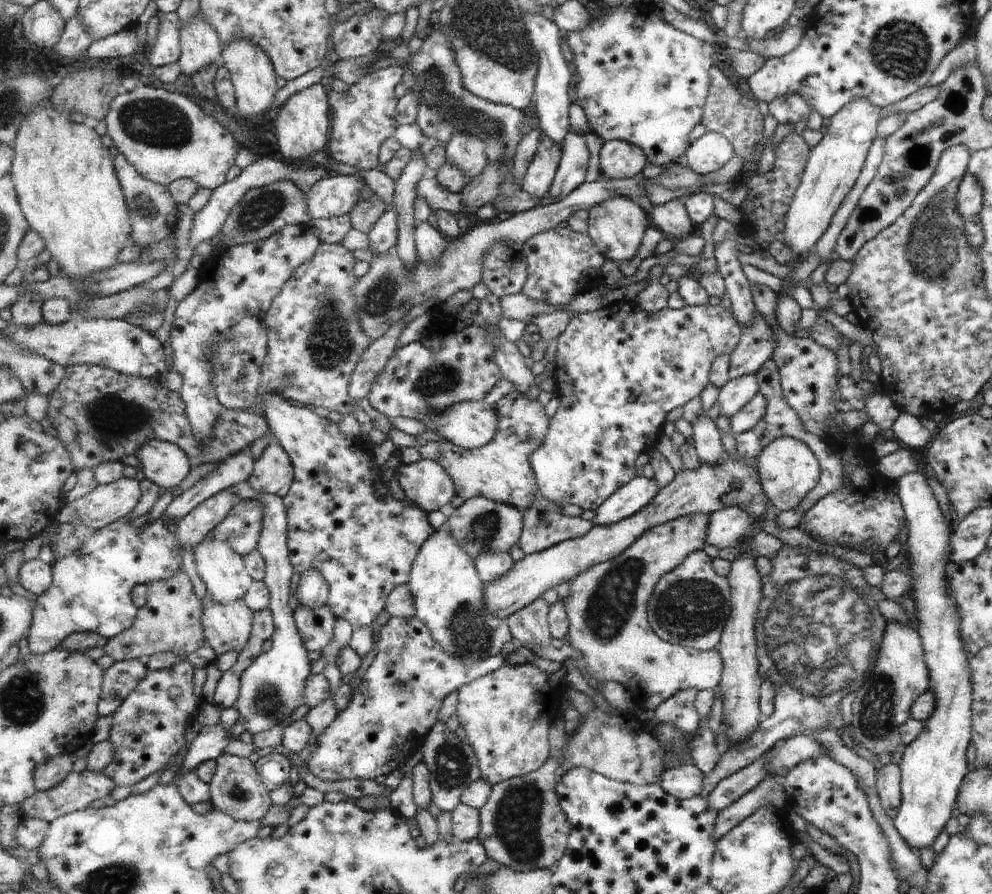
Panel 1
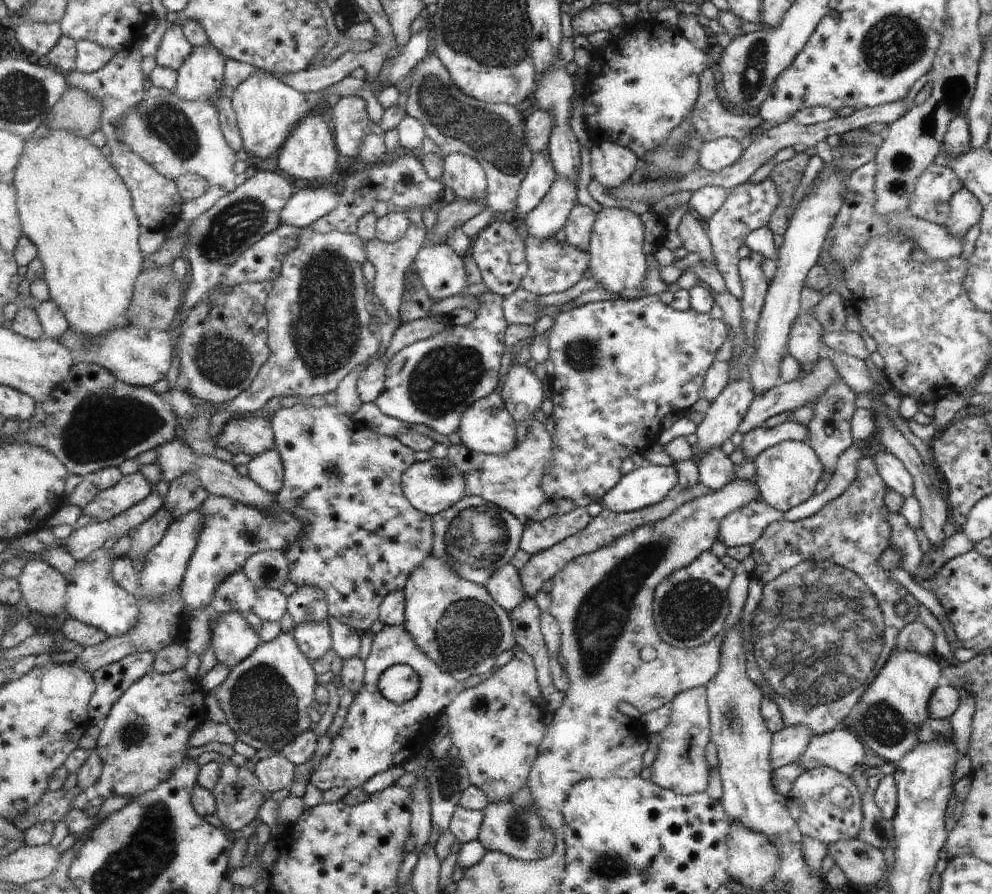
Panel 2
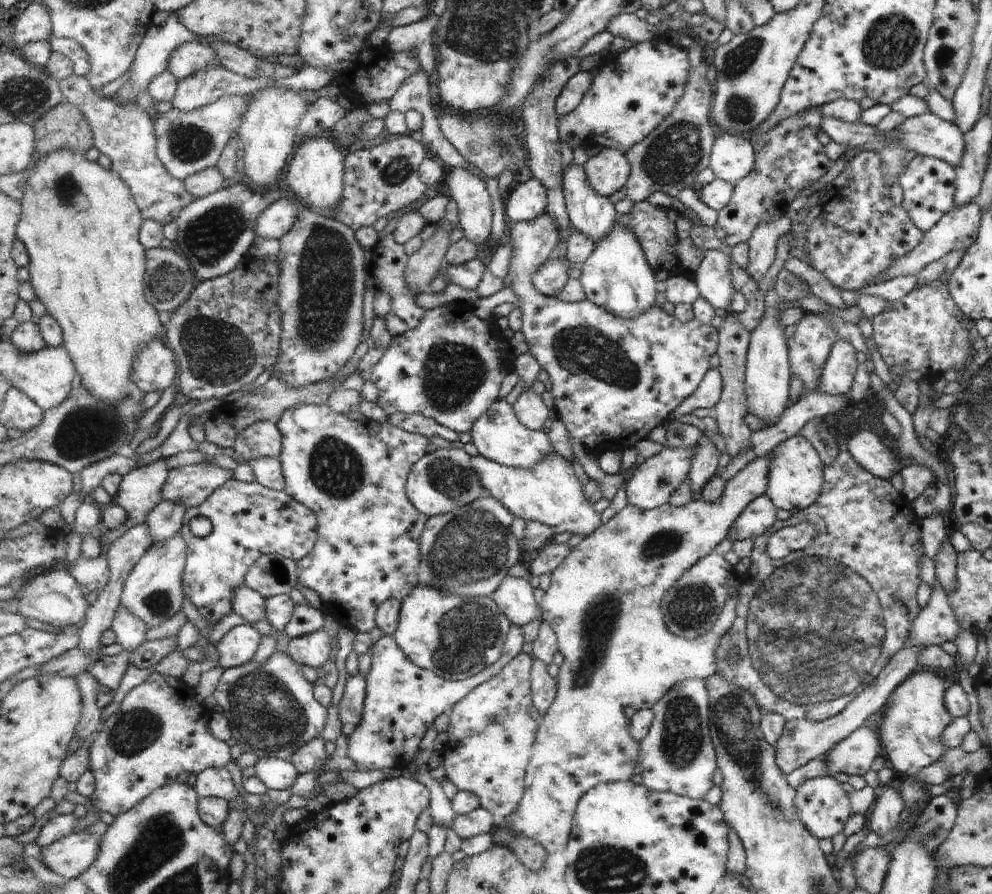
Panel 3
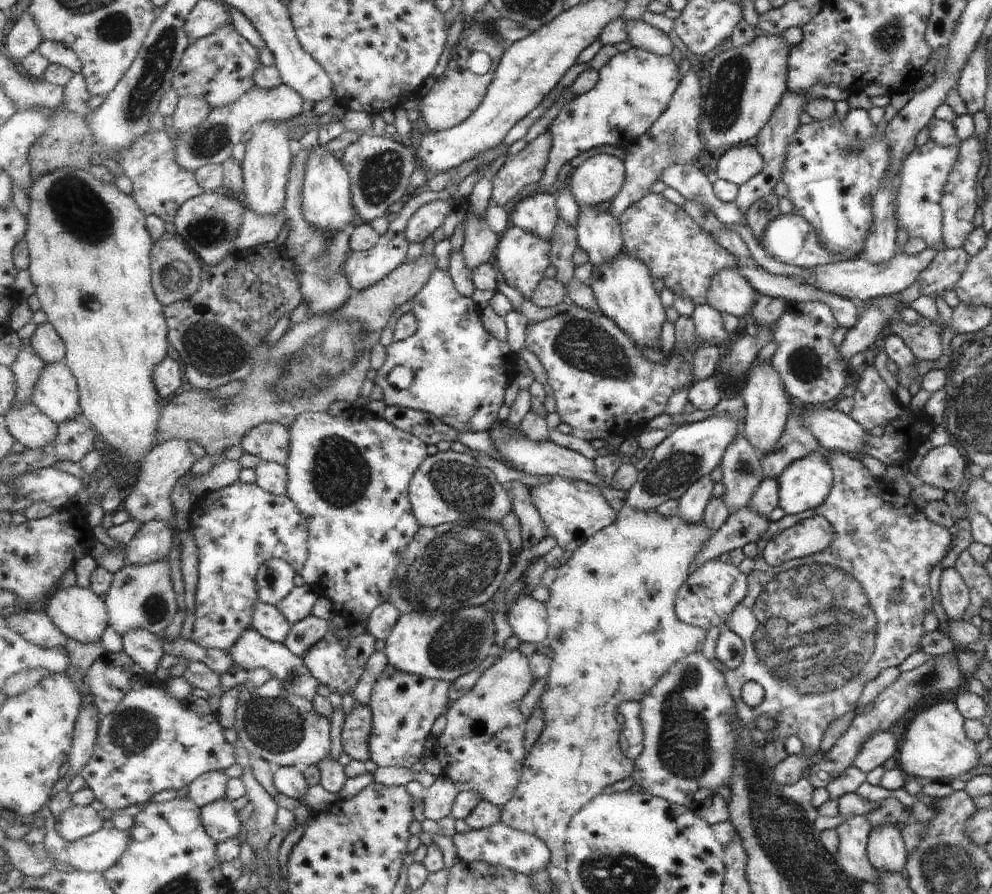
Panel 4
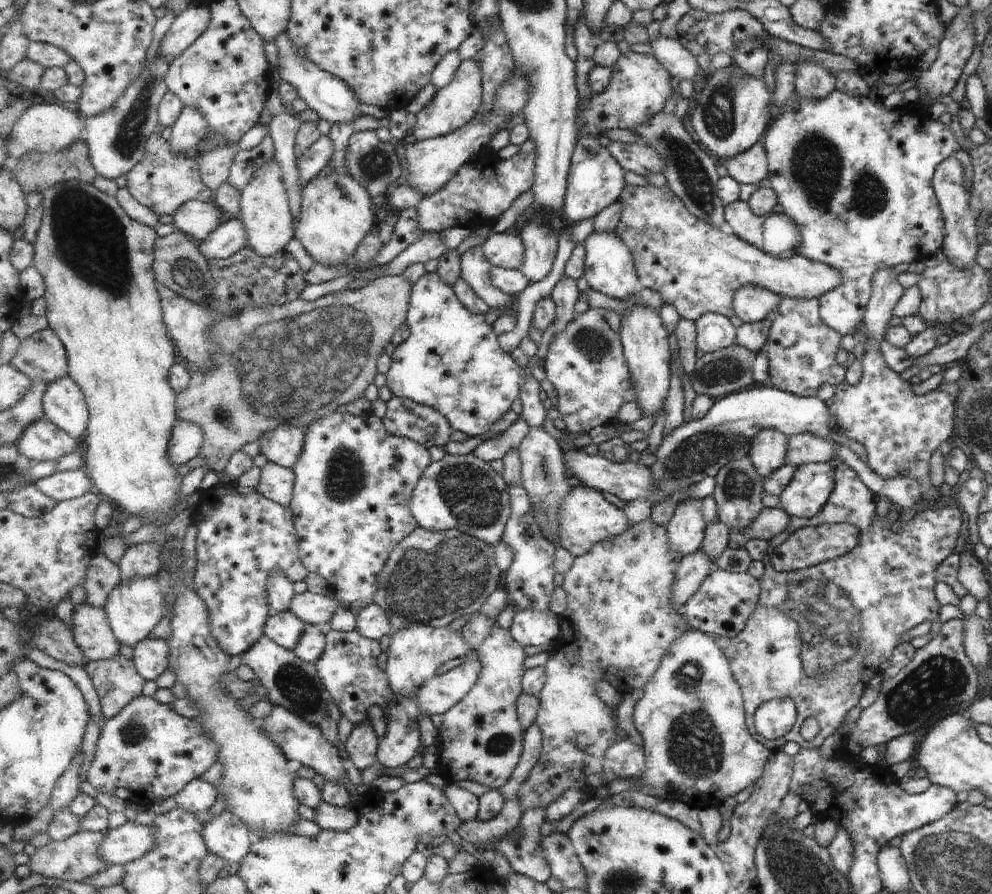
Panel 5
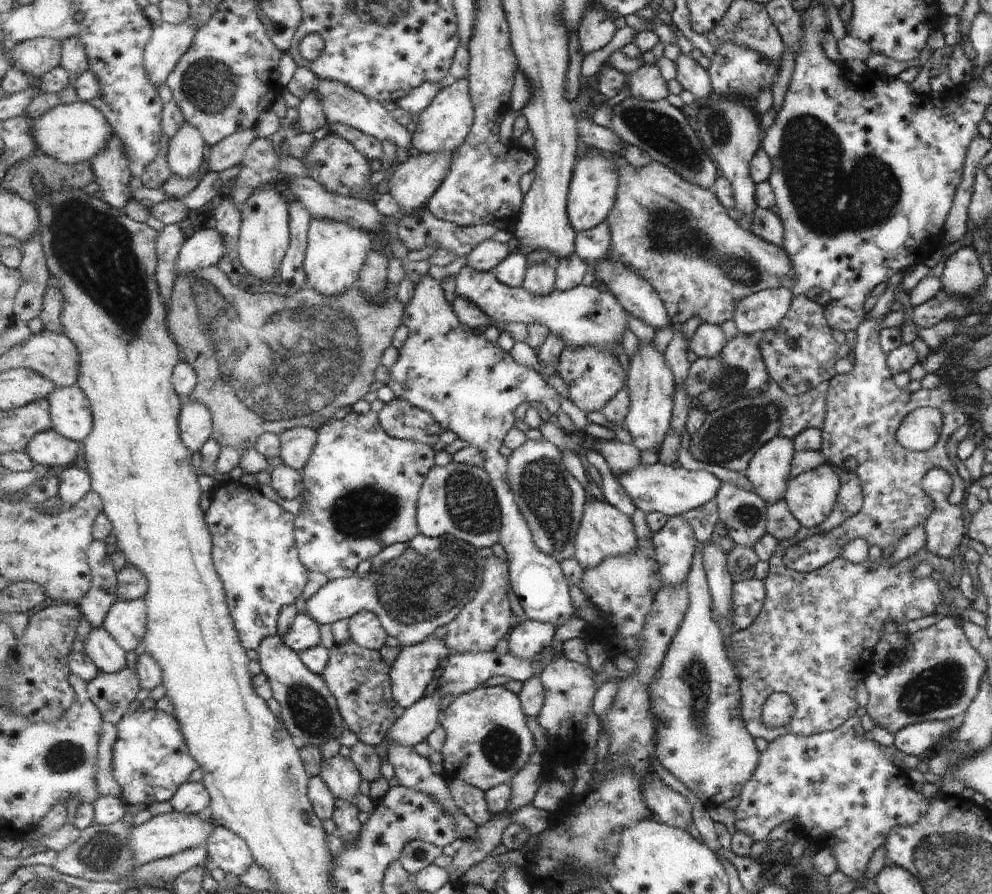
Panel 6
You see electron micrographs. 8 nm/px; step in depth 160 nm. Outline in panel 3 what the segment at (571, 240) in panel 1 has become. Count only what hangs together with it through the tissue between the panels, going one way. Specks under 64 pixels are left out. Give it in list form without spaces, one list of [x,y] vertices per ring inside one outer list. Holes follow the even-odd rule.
[[[566,258],[549,259],[544,262],[544,265],[536,272],[534,276],[535,286],[548,297],[555,297],[567,286],[571,280],[569,278],[569,268],[575,266]]]

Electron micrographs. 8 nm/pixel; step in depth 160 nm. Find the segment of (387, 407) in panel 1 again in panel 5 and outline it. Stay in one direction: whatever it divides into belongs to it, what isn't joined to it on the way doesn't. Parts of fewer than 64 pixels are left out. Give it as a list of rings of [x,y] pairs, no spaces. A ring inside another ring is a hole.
[[[425,273],[414,285],[410,298],[407,324],[410,337],[392,354],[392,367],[386,374],[386,385],[395,397],[411,399],[419,404],[436,408],[445,415],[454,430],[464,432],[468,437],[485,434],[491,426],[501,420],[520,398],[524,376],[530,373],[513,360],[498,341],[493,325],[487,324],[485,315],[471,312],[455,294],[454,287],[443,282],[435,273]]]

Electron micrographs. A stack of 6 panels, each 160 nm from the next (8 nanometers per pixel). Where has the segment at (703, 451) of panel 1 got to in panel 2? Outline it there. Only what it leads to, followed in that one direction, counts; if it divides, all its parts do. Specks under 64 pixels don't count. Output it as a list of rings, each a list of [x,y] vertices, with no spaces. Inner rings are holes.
[[[721,448],[705,452],[699,460],[700,483],[709,490],[721,491],[735,477],[735,464]]]

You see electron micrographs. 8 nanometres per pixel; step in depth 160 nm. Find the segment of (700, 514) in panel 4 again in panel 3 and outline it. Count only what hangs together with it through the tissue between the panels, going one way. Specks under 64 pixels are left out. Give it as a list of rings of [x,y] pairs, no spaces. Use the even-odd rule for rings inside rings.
[[[702,436],[698,449],[692,456],[692,467],[690,470],[690,481],[696,492],[695,499],[700,498],[700,492],[705,488],[707,482],[719,474],[719,456],[721,456],[721,452],[717,450],[715,442]]]

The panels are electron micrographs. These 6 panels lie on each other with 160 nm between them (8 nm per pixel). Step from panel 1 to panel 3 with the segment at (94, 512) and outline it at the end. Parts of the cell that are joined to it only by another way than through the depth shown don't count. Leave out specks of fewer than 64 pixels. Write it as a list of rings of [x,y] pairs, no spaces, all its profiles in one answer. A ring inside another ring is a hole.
[[[164,459],[153,461],[126,474],[119,492],[112,497],[110,504],[124,508],[131,514],[129,526],[145,523],[149,511],[164,500],[162,488],[170,477],[169,466]]]

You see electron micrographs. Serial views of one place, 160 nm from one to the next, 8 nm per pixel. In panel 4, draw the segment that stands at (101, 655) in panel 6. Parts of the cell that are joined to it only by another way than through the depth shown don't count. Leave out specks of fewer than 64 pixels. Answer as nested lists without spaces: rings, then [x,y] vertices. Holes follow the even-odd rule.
[[[73,585],[64,589],[58,588],[43,605],[43,609],[66,635],[82,643],[100,640],[110,624],[107,603],[89,587]]]

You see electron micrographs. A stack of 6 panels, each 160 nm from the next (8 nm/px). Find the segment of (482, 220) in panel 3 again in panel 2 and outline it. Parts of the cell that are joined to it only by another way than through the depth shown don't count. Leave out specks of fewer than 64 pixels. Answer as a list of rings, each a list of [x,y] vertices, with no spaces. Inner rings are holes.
[[[454,153],[444,157],[444,187],[451,188],[457,198],[485,200],[489,198],[489,186],[483,166],[467,156]]]

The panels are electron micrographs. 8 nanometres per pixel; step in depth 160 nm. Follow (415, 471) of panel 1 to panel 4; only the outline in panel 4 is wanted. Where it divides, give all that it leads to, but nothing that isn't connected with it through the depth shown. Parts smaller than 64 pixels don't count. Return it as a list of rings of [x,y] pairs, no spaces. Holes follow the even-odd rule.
[[[453,450],[438,451],[423,461],[410,484],[410,501],[421,527],[469,522],[473,518],[501,522],[509,512],[513,512],[512,496],[507,485],[499,483],[497,476],[489,468],[481,466],[469,452]]]

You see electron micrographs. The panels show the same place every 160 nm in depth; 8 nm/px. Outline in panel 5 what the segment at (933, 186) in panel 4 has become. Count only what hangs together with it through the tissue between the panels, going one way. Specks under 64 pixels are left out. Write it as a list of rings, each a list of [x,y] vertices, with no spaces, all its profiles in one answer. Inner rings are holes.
[[[832,89],[823,100],[805,100],[801,98],[795,90],[789,94],[788,103],[796,102],[797,105],[793,110],[785,111],[777,116],[777,120],[771,122],[771,126],[767,126],[767,134],[763,134],[763,143],[761,147],[765,148],[766,160],[769,164],[769,173],[767,179],[769,180],[769,189],[775,194],[776,204],[779,204],[783,209],[783,213],[786,218],[797,228],[797,244],[795,245],[795,252],[803,258],[809,258],[813,262],[821,262],[821,264],[827,264],[831,270],[834,270],[839,274],[839,280],[841,284],[837,284],[833,291],[823,294],[818,299],[818,314],[821,318],[821,322],[827,326],[827,328],[837,332],[837,334],[843,336],[849,334],[853,336],[855,328],[861,325],[861,320],[865,311],[865,306],[868,304],[868,300],[871,297],[871,276],[877,268],[892,268],[898,264],[909,264],[912,261],[919,261],[927,256],[936,254],[941,251],[941,244],[943,242],[944,226],[939,211],[939,204],[937,203],[935,194],[932,188],[933,174],[941,164],[941,162],[953,158],[959,162],[963,170],[963,186],[965,186],[965,192],[970,191],[971,177],[973,172],[971,171],[971,160],[969,156],[961,150],[961,146],[955,142],[955,136],[951,134],[951,128],[949,124],[941,124],[938,120],[929,118],[926,108],[917,106],[917,102],[912,104],[901,105],[898,108],[886,109],[880,102],[872,102],[874,97],[872,95],[865,96],[847,96],[839,90]]]

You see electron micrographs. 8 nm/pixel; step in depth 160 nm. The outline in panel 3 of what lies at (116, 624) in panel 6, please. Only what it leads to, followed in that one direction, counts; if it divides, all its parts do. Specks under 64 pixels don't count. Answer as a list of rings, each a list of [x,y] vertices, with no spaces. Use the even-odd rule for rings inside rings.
[[[181,532],[163,542],[155,543],[124,582],[122,606],[127,607],[150,627],[161,626],[163,622],[173,618],[177,612],[181,612],[185,600],[183,575],[187,559],[188,546]]]

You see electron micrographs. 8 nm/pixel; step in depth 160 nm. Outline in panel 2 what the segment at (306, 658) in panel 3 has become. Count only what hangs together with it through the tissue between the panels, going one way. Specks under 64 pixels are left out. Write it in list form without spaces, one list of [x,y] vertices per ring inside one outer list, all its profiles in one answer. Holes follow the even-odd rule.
[[[327,621],[305,622],[296,626],[291,632],[309,662],[325,659],[327,652],[333,650],[333,636],[329,629]]]

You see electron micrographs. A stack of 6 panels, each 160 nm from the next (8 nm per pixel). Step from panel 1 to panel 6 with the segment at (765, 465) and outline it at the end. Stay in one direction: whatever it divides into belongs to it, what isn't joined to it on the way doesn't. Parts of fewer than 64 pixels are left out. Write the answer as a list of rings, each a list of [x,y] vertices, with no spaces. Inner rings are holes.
[[[826,462],[790,478],[782,500],[801,527],[815,528],[831,514],[838,490],[838,475]]]

